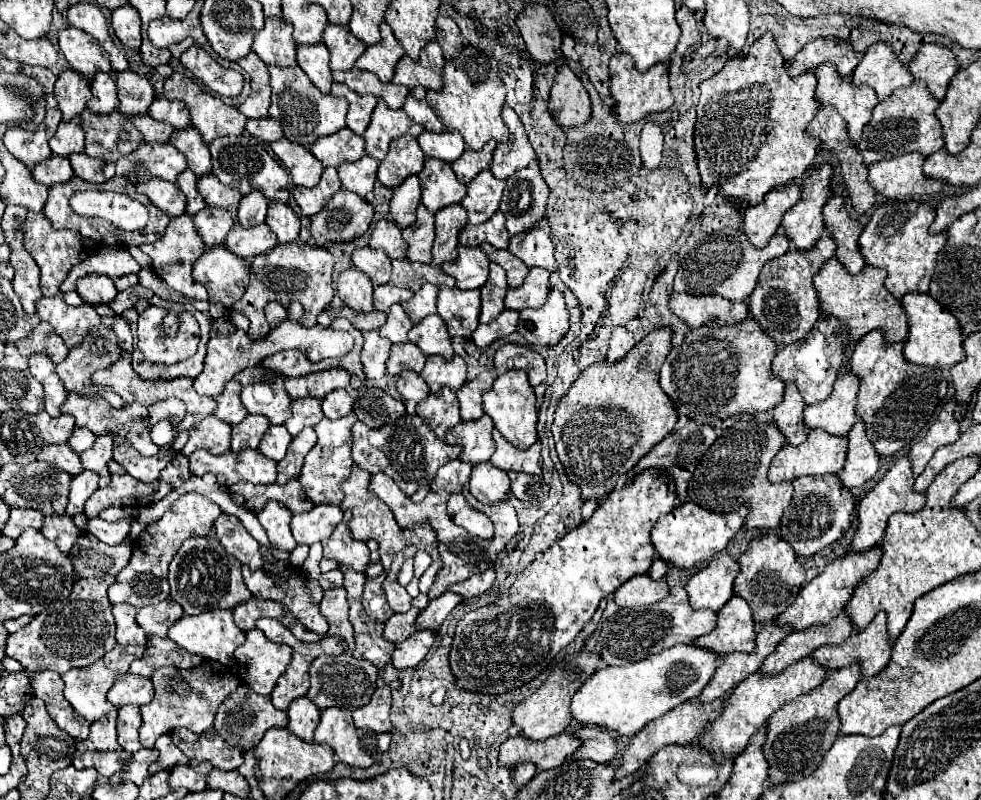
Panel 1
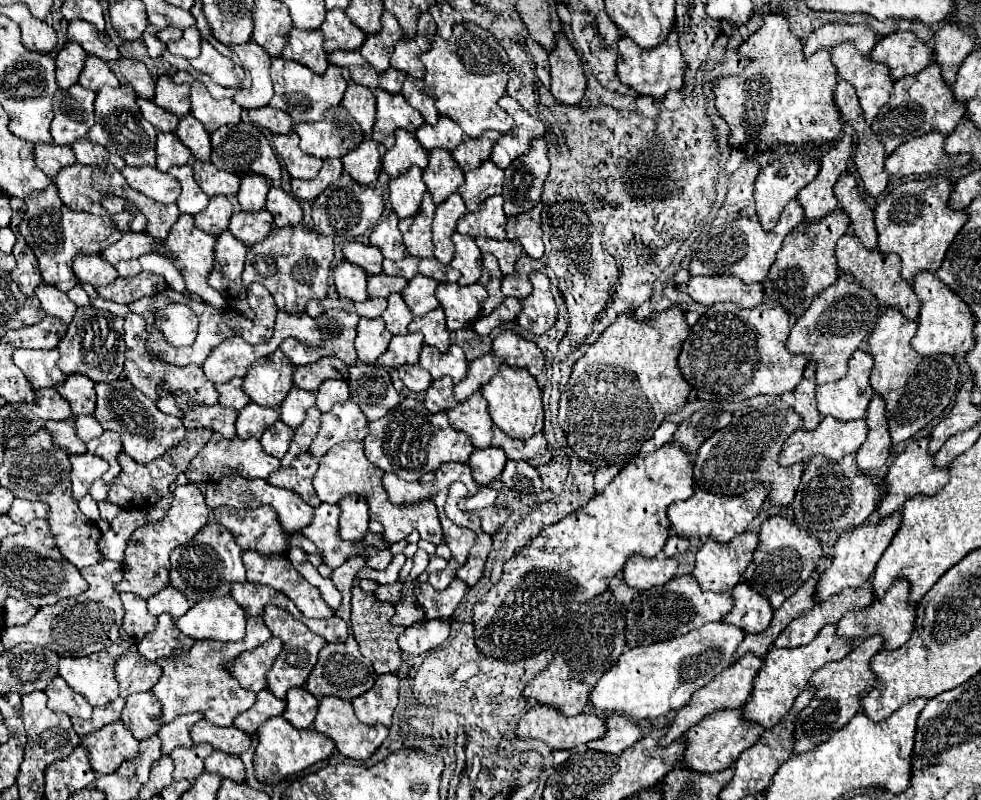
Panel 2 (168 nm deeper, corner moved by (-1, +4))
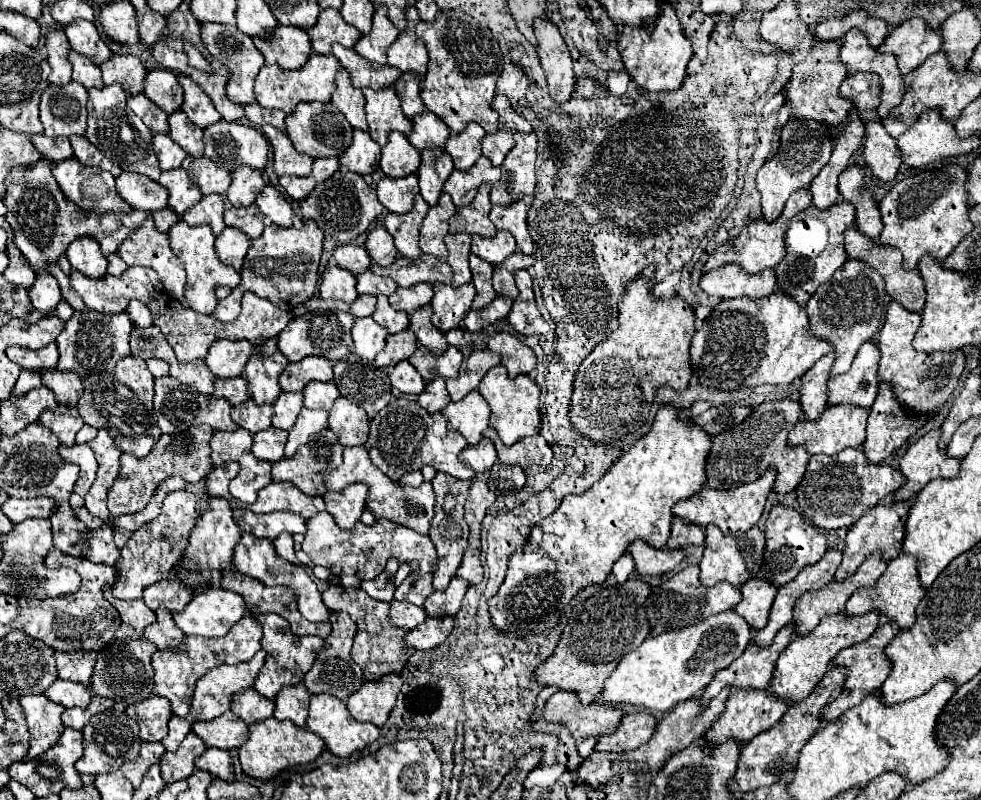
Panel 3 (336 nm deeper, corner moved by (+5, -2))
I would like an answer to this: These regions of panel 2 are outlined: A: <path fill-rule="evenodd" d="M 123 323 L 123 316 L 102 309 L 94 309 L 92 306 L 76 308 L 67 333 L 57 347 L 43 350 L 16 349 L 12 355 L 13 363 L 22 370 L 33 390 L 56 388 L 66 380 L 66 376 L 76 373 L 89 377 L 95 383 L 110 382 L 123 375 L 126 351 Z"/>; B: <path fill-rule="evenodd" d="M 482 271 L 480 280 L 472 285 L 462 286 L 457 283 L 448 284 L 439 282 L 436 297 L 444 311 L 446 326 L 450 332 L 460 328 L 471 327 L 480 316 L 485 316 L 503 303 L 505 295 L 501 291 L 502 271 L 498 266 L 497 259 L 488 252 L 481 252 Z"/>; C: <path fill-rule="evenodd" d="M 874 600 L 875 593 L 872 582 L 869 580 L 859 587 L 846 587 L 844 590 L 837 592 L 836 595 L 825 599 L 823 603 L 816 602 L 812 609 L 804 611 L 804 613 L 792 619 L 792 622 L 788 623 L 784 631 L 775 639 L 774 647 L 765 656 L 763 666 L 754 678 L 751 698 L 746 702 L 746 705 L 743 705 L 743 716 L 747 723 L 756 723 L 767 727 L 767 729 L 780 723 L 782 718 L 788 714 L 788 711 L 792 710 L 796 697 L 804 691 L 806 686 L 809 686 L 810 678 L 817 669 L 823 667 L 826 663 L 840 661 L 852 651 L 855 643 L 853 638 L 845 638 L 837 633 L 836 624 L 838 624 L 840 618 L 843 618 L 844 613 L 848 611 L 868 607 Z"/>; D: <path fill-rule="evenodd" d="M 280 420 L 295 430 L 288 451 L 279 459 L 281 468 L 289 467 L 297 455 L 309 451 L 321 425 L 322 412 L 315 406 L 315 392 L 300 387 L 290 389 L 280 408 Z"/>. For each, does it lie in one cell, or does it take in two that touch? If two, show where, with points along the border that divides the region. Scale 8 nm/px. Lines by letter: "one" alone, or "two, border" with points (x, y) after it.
A: two, border (57, 347), (59, 354), (57, 366), (65, 376)
B: two, border (478, 282), (484, 287), (486, 292), (486, 298), (481, 305), (481, 315)
C: two, border (835, 624), (826, 624), (805, 644), (793, 647), (774, 647)
D: two, border (315, 406), (311, 406), (304, 413), (302, 422), (294, 429)

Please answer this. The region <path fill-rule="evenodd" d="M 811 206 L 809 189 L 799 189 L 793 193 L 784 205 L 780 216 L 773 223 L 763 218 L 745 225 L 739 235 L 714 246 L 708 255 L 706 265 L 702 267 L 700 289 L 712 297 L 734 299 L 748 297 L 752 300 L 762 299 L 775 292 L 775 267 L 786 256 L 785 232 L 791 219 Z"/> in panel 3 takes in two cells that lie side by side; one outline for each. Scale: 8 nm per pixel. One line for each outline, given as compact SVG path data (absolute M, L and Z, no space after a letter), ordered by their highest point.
M799 189L788 198L781 215L776 218L776 221L767 223L763 218L758 219L749 225L745 225L739 235L715 245L714 250L708 255L706 265L701 268L702 274L728 264L739 265L745 273L750 275L762 273L766 269L775 269L776 265L786 256L785 232L789 222L798 213L802 213L802 210L808 209L810 206L811 193L809 193L809 189Z
M728 264L702 274L699 287L706 295L722 300L741 297L757 300L775 292L776 281L774 269L750 275L739 265Z

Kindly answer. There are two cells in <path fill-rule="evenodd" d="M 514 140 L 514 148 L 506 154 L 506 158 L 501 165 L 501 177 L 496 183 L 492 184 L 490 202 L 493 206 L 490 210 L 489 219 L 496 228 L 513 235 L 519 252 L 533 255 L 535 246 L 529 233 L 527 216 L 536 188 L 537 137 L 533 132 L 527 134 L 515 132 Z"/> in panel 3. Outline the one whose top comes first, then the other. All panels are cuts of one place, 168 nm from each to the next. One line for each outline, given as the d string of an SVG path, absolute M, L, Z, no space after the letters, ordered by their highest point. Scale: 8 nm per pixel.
M514 133L515 146L506 154L501 165L501 177L492 184L490 202L493 205L513 205L527 196L533 196L536 188L535 164L537 158L537 137L535 133Z
M527 196L513 205L493 205L489 214L494 226L512 234L516 240L517 250L527 255L533 255L535 251L527 222L532 202L533 196Z

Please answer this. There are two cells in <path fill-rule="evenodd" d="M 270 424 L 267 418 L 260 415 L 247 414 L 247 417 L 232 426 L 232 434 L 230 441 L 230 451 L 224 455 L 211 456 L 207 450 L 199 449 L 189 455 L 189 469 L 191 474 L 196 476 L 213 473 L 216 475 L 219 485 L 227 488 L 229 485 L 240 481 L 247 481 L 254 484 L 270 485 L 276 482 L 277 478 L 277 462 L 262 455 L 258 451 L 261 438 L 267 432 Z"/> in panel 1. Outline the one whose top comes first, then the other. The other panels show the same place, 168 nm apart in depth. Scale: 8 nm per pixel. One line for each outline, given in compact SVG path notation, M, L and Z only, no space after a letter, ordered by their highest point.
M247 414L241 423L232 426L231 452L258 450L261 438L269 427L270 424L264 416Z
M199 449L189 455L189 469L196 476L213 473L219 485L227 488L240 481L270 485L276 482L277 462L262 455L258 450L231 452L211 456Z

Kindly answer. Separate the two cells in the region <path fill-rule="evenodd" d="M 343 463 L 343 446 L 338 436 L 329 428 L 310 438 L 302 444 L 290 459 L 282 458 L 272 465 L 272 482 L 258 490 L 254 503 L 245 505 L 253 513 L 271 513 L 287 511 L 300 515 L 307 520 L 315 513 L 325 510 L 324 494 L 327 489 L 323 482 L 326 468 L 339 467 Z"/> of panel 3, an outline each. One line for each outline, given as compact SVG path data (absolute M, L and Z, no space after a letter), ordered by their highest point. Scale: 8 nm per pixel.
M329 428L310 438L310 441L302 444L290 459L282 458L272 465L271 475L275 482L290 482L302 493L310 497L321 497L327 493L323 482L323 472L326 468L339 467L343 463L343 446L338 436Z
M272 482L258 490L254 503L245 505L253 513L287 511L307 520L315 513L325 510L323 496L310 497L290 482Z

